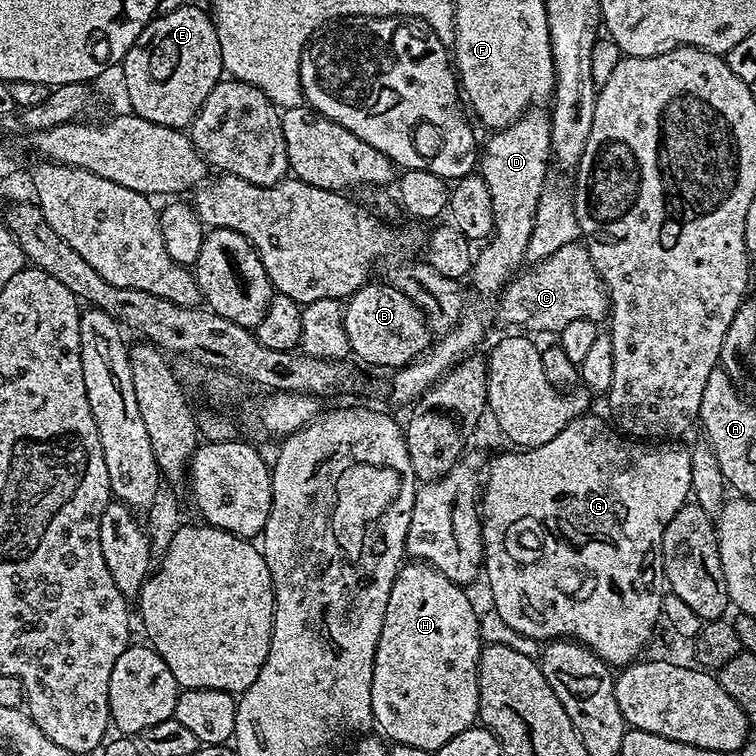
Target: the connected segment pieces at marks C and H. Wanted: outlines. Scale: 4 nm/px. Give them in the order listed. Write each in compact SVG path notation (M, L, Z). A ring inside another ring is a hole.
M580 242L567 244L558 250L554 250L554 254L550 254L550 258L546 258L541 264L525 267L509 283L506 289L507 296L508 312L512 315L513 322L521 324L525 328L521 329L528 334L536 334L532 332L552 332L552 334L558 334L563 328L570 326L570 322L578 322L579 320L603 322L603 320L607 321L610 316L608 290L604 286L604 279L598 274L588 249Z
M423 562L405 563L394 578L372 679L372 718L392 744L418 746L435 754L450 738L477 723L480 616L464 592L446 574Z

